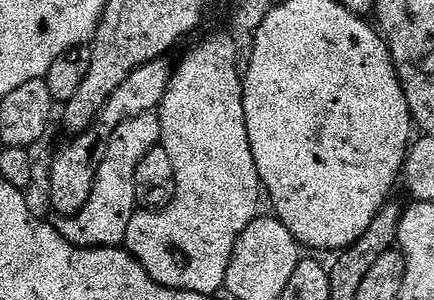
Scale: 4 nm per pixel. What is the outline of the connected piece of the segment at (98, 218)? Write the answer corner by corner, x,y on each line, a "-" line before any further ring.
151,112
132,116
124,120
112,132
112,140
102,157
100,168
96,172
96,180
92,184
92,196
88,196
88,204
80,208
78,214
67,218
58,216
52,224
74,246
117,246
121,247
126,240
128,224
136,213
136,168
140,168
140,160
148,156
152,147
162,141
162,129
157,113

